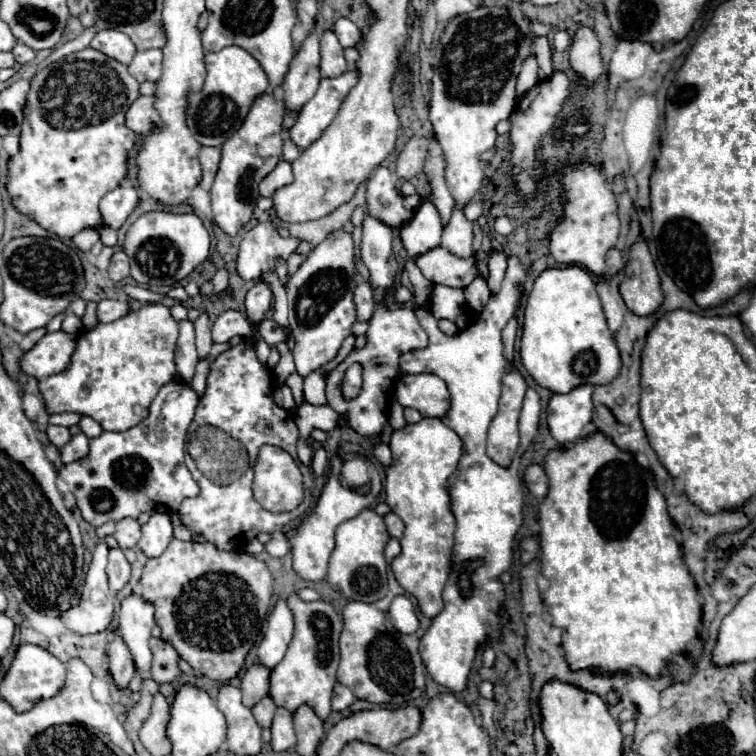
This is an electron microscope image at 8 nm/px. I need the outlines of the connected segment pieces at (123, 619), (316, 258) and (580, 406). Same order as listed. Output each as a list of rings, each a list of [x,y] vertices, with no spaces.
[[[130,593],[122,601],[118,619],[120,619],[120,633],[134,655],[138,671],[144,673],[144,677],[148,677],[152,661],[148,639],[152,627],[156,625],[152,603],[148,603],[142,595]]]
[[[328,235],[328,239],[314,247],[306,263],[294,275],[290,275],[286,285],[290,327],[296,343],[294,363],[302,377],[332,361],[338,355],[342,341],[352,333],[352,325],[356,321],[352,291],[358,283],[352,251],[352,235]]]
[[[580,385],[574,387],[570,393],[552,393],[550,401],[548,401],[548,427],[552,437],[566,445],[566,443],[574,443],[582,437],[582,429],[586,423],[590,423],[592,419],[592,385]]]

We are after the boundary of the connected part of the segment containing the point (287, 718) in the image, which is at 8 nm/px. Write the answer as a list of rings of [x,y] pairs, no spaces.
[[[278,707],[272,721],[272,749],[280,753],[292,749],[294,745],[296,745],[296,735],[292,727],[292,713],[284,707]]]

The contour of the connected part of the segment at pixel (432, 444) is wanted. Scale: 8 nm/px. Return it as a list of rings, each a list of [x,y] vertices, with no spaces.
[[[422,419],[404,429],[396,429],[390,437],[392,463],[386,467],[386,503],[406,525],[400,539],[402,551],[392,561],[392,573],[406,593],[418,599],[418,607],[426,617],[436,617],[442,605],[442,589],[450,579],[454,557],[454,515],[450,501],[444,497],[446,481],[456,471],[464,453],[462,439],[440,419]]]

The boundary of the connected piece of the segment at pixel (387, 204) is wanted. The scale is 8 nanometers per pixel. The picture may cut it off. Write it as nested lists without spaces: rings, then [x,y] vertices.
[[[382,165],[376,167],[366,181],[366,205],[370,207],[370,215],[388,227],[402,227],[412,217],[412,213],[404,209],[402,199],[394,185],[392,171]]]

